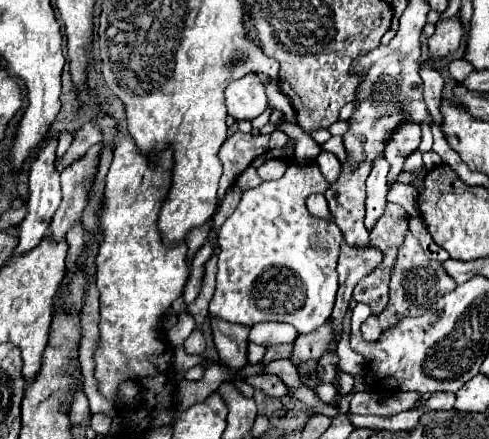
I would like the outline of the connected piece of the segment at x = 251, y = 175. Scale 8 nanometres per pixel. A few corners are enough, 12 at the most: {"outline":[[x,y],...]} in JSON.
{"outline":[[245,168],[237,178],[241,190],[261,184],[257,168]]}

